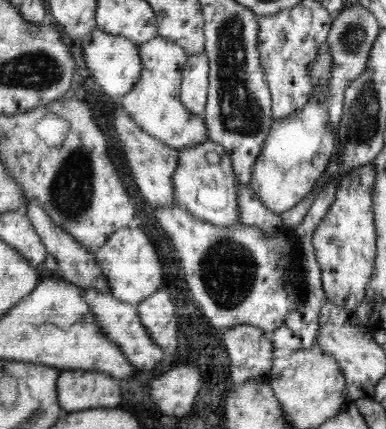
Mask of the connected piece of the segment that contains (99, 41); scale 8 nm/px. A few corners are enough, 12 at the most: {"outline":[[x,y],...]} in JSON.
{"outline":[[98,28],[80,40],[85,66],[121,100],[140,77],[139,46]]}

